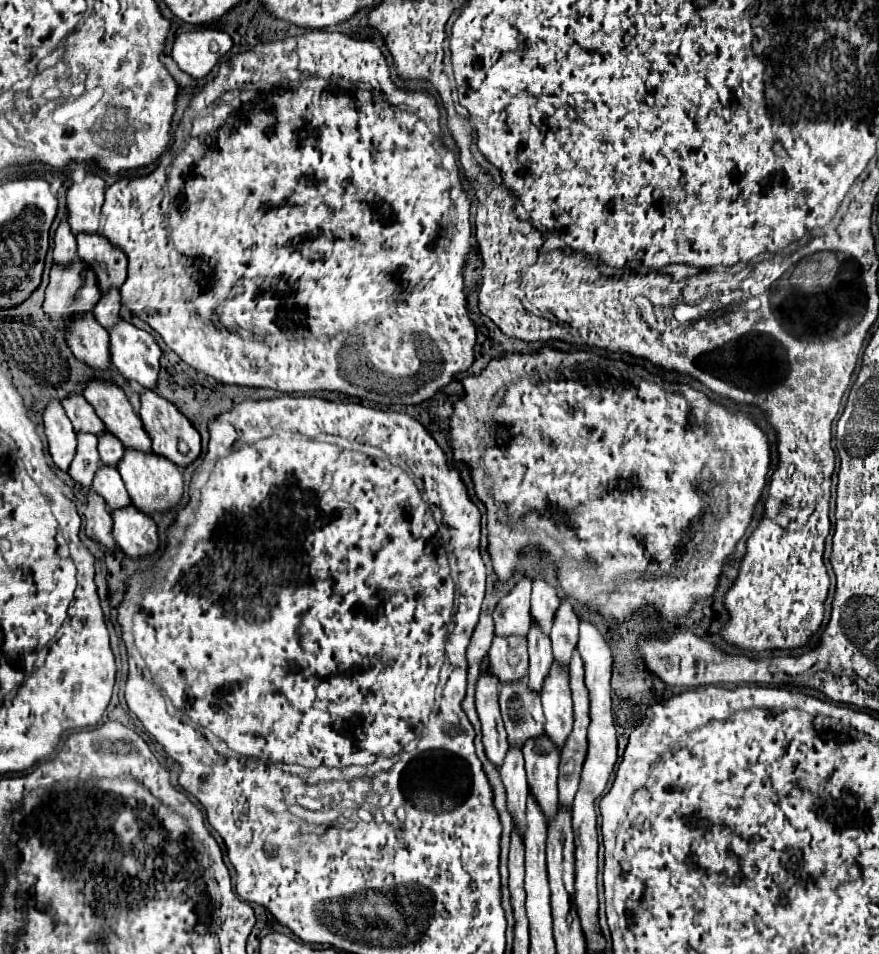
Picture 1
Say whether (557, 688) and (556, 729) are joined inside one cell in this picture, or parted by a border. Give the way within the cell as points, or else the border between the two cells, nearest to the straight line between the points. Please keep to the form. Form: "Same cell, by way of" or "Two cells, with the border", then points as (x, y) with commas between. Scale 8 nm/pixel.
Same cell, by way of (554, 719)

